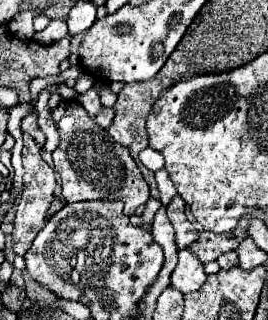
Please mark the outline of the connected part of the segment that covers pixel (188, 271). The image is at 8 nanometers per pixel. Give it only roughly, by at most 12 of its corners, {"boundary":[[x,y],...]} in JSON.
{"boundary":[[179,250],[171,288],[199,290],[207,274],[193,252]]}

